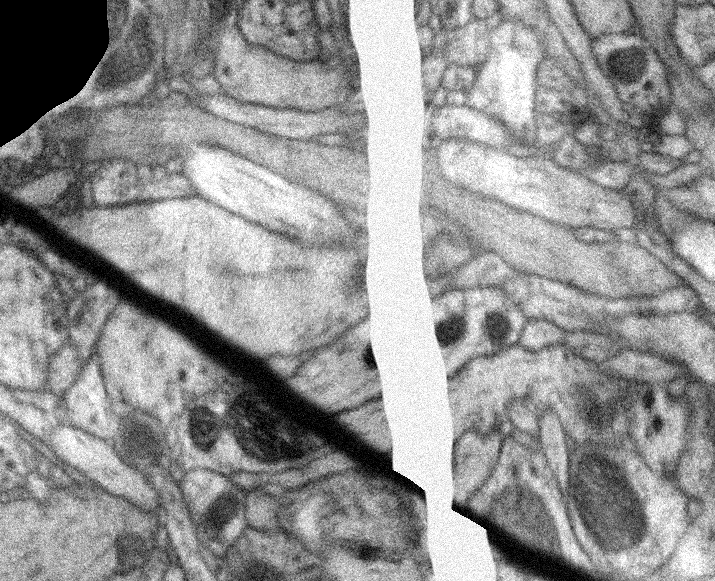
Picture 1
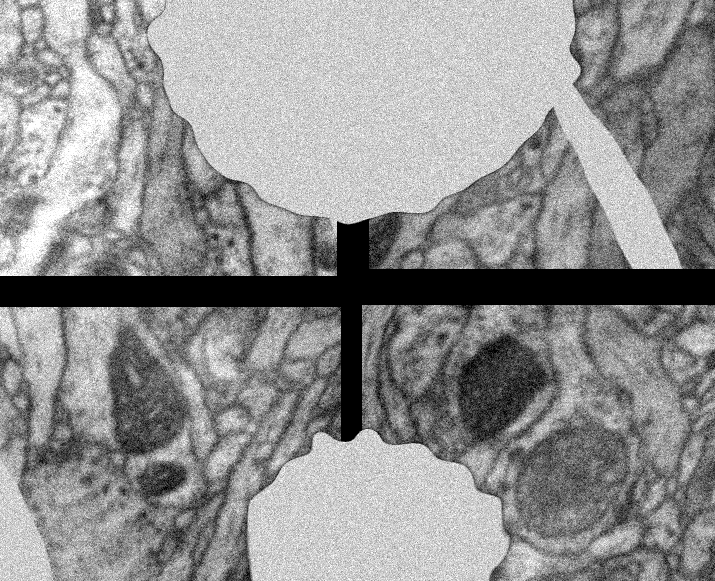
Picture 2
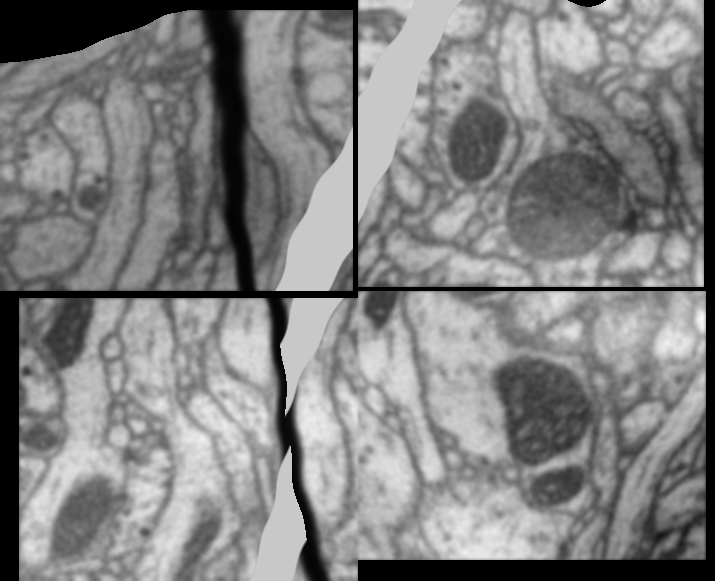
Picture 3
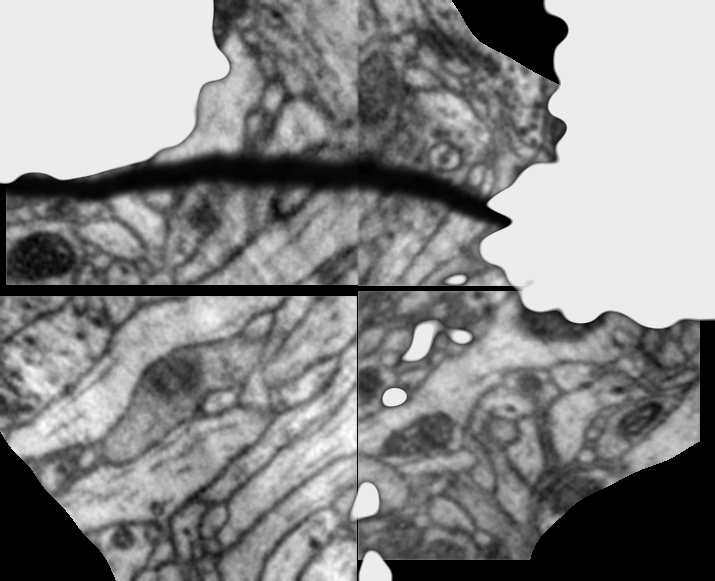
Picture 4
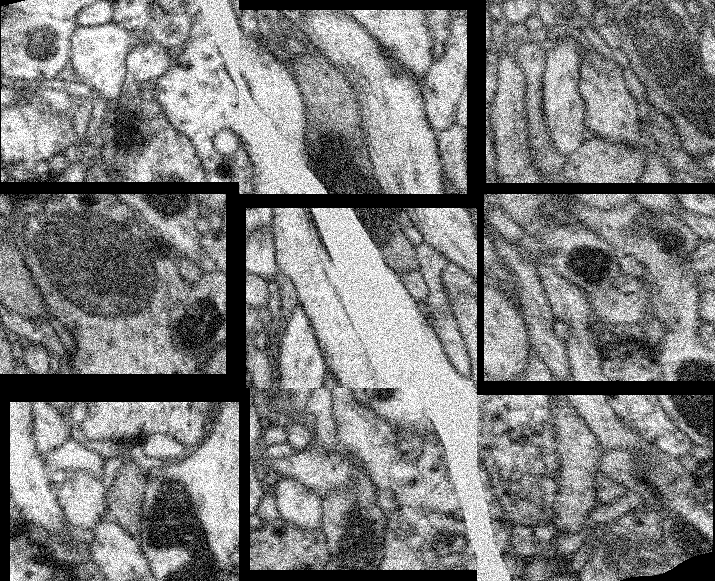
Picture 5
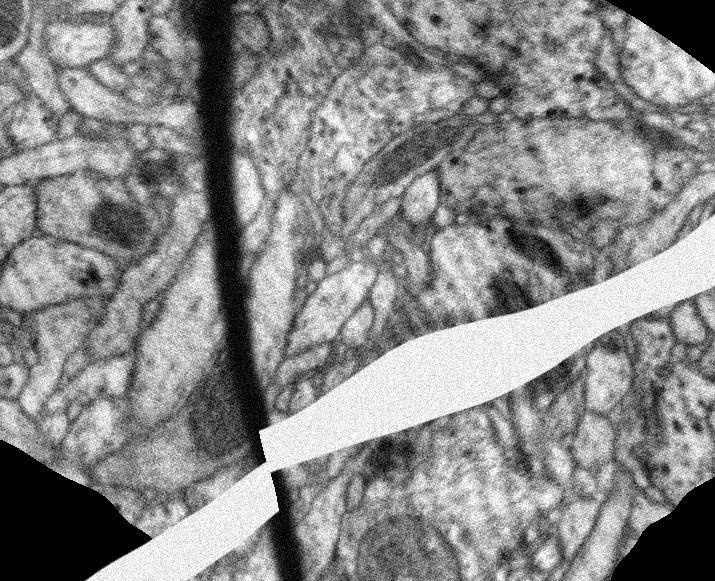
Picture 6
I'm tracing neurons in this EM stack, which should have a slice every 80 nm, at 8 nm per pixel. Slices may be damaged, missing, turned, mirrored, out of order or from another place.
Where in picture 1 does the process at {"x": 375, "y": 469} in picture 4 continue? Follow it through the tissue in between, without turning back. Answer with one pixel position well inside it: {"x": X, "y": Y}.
{"x": 600, "y": 9}

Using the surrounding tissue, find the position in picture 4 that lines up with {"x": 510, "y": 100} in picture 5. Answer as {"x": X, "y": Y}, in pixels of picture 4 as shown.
{"x": 241, "y": 525}

